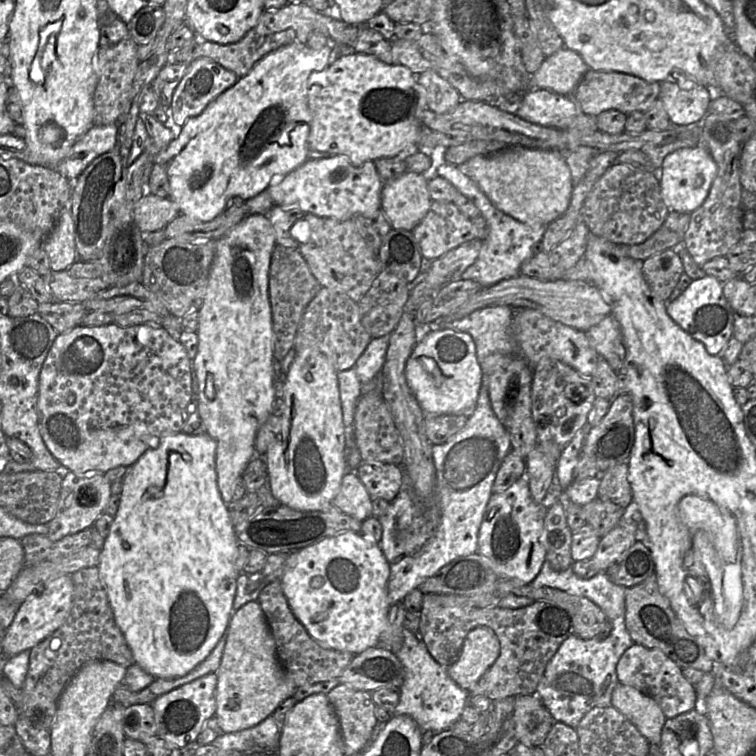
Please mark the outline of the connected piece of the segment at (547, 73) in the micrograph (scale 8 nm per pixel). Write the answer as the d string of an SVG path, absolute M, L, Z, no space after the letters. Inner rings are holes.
M563 47L545 58L532 76L533 88L561 95L573 94L588 70L589 67L577 52Z

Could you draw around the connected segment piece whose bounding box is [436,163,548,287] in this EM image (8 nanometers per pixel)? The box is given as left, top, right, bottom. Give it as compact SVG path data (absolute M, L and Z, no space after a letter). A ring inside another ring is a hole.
M443 163L436 174L447 179L461 194L471 199L488 224L488 234L478 257L462 274L462 279L471 279L483 287L489 287L502 280L519 275L522 264L534 254L534 245L542 241L548 225L529 225L504 213L494 205L478 185L456 165Z

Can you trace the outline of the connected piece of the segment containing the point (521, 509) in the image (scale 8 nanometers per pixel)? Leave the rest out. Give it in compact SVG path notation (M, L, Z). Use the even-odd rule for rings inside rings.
M526 477L519 478L505 491L491 495L478 534L478 553L488 561L494 572L501 578L531 583L538 575L546 557L542 535L547 510L542 503L536 503L533 500Z

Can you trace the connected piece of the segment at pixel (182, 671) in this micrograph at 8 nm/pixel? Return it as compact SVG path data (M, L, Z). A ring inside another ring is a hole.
M182 431L162 436L132 466L124 477L119 510L110 533L101 549L99 572L105 586L115 621L131 648L137 665L157 678L175 678L188 674L203 662L215 648L228 628L237 590L236 559L239 540L232 523L227 504L223 501L217 484L217 442L209 434L189 435Z

